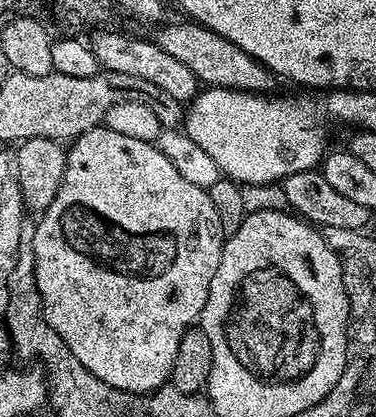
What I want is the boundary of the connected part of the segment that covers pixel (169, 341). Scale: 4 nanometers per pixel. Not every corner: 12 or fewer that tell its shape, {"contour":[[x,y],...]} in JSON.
{"contour":[[70,142],[37,221],[47,326],[154,394],[225,234],[155,143]]}

